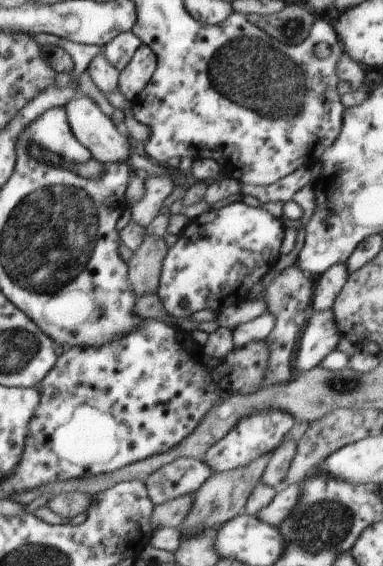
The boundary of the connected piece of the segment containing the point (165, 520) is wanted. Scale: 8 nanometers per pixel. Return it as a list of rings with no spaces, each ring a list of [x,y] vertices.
[[[190,493],[172,501],[155,505],[154,513],[152,513],[153,531],[158,528],[180,528],[192,509],[194,495],[196,493]]]

